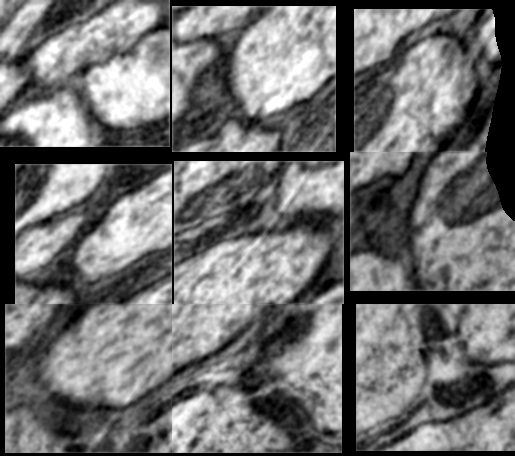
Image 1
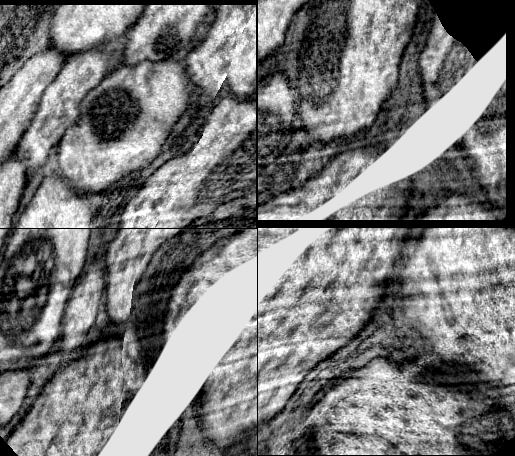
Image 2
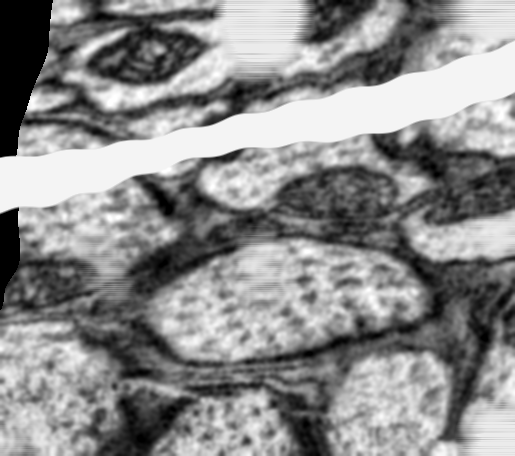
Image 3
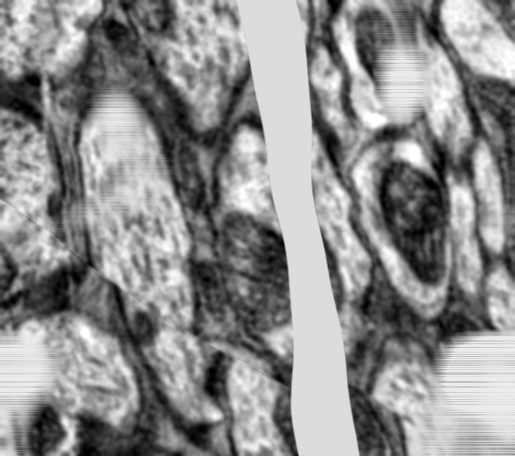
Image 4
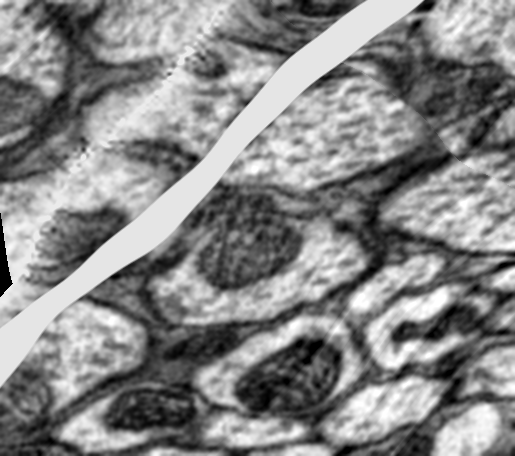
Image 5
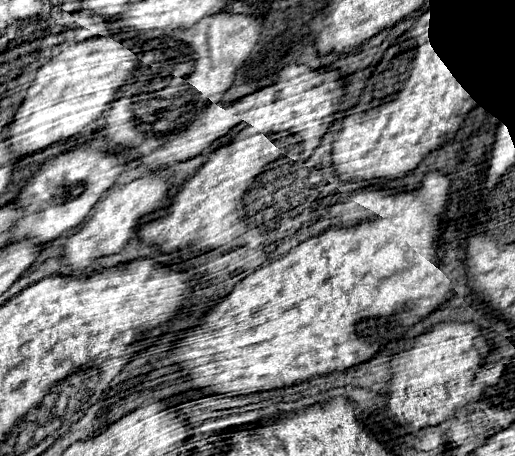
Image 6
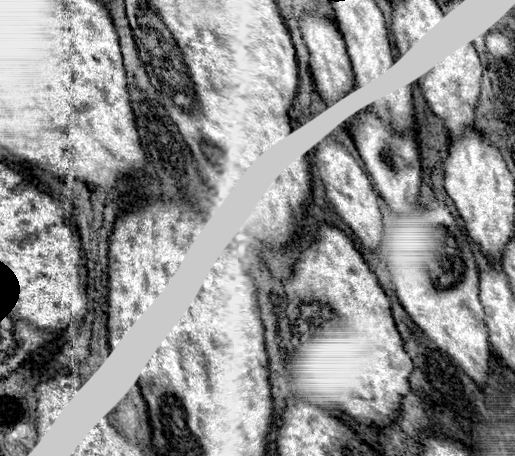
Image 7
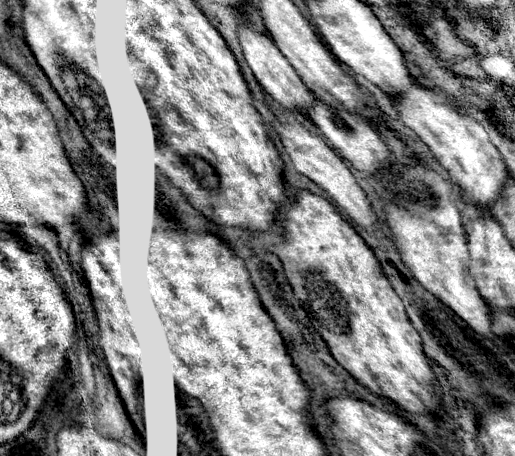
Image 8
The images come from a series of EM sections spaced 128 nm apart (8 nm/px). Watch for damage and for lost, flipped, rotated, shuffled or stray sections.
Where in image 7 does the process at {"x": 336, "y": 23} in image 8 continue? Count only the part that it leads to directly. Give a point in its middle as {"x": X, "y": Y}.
{"x": 449, "y": 68}

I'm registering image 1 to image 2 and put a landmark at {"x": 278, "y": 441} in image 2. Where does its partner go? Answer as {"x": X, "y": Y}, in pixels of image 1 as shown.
{"x": 121, "y": 426}

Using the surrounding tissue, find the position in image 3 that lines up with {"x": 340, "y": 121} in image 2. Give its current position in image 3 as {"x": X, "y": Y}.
{"x": 413, "y": 241}

